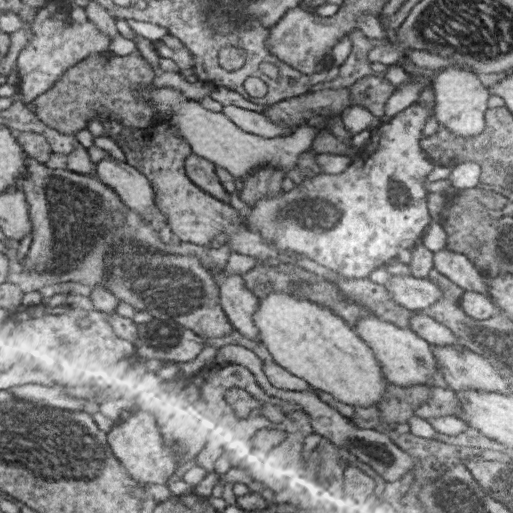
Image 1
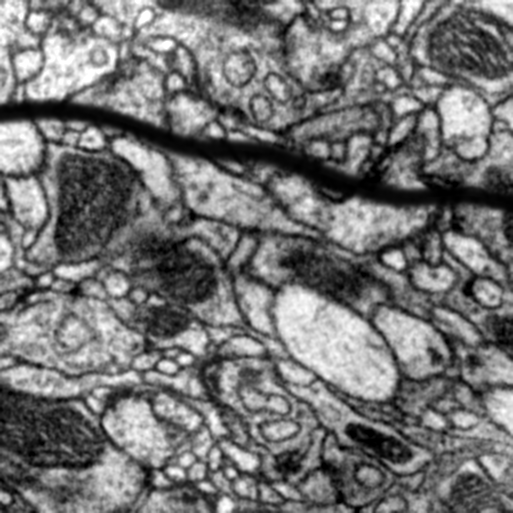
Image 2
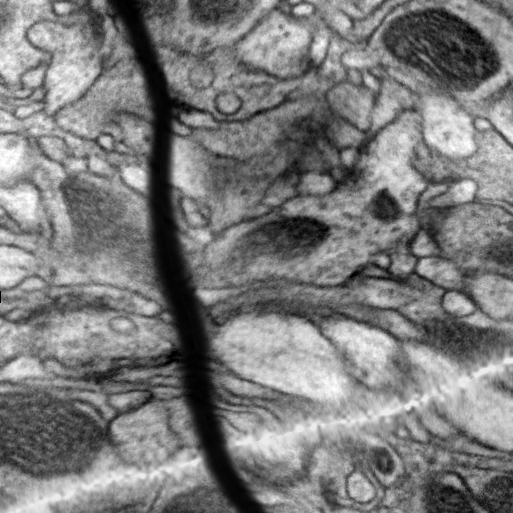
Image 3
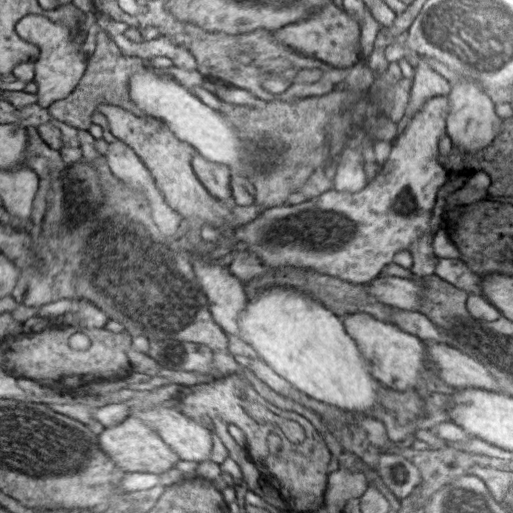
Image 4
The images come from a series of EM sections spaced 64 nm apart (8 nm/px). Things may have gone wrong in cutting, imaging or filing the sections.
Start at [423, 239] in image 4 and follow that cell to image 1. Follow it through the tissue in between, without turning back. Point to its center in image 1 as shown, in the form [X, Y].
[422, 261]

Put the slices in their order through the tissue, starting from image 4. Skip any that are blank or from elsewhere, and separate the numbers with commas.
4, 3, 1, 2

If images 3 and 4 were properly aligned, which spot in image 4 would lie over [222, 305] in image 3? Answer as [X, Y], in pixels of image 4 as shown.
[255, 282]

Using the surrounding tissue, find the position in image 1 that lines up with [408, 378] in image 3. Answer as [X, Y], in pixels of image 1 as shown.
[432, 374]

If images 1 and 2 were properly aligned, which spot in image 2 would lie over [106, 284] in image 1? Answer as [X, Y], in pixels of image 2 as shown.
[116, 269]

